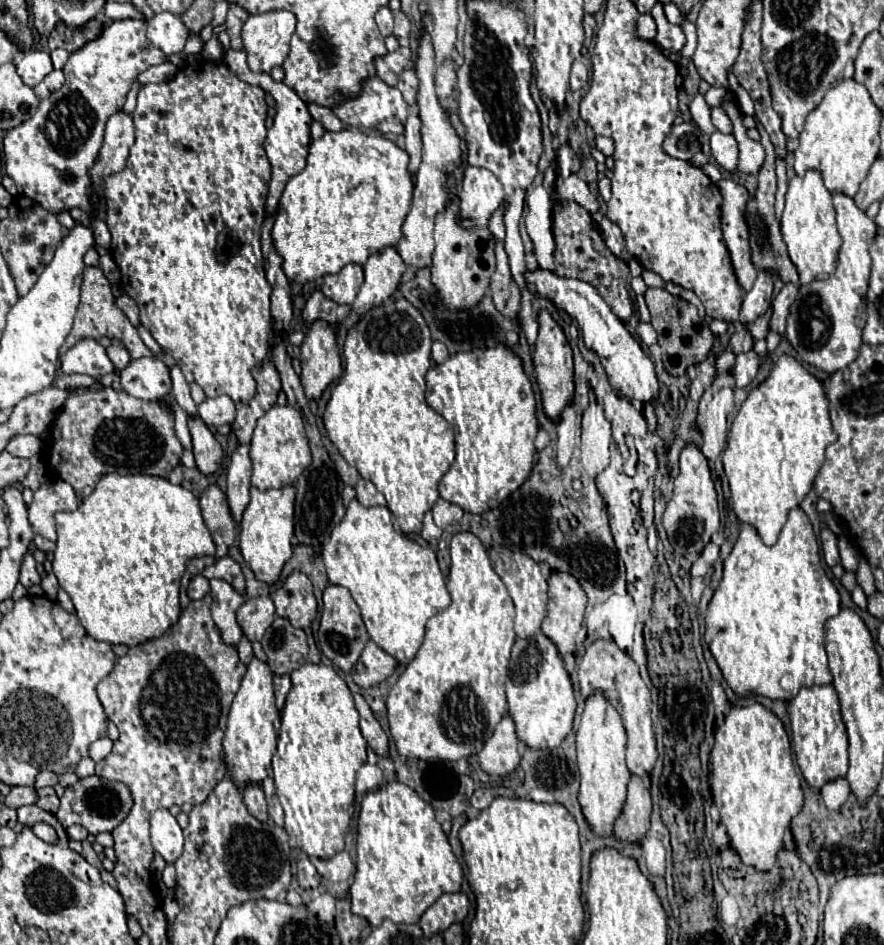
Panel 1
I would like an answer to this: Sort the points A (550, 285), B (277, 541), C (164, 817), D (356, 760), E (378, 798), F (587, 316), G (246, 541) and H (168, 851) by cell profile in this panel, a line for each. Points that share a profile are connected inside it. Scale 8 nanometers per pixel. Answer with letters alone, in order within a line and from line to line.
A F
B G
C H
D
E

